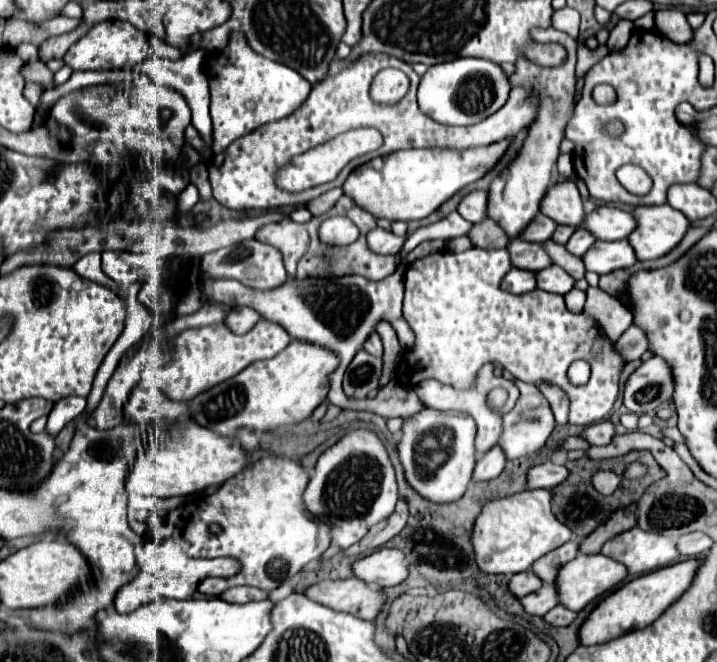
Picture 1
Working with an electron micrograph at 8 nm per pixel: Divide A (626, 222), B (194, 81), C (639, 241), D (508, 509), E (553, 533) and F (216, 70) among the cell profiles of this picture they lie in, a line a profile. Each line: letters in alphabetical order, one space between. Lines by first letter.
A
B
C
D E
F

